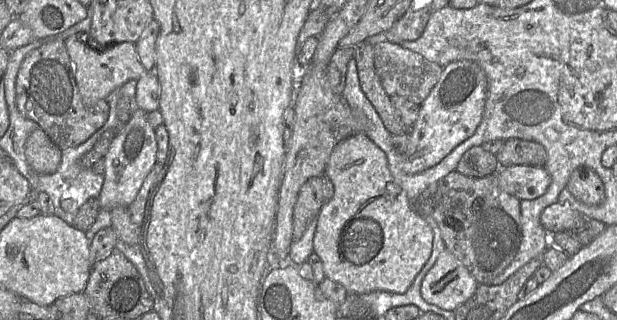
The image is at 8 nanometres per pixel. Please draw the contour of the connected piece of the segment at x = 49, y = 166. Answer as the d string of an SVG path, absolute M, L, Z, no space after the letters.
M38 128L26 140L25 158L36 173L52 174L61 162L61 150L41 128Z

